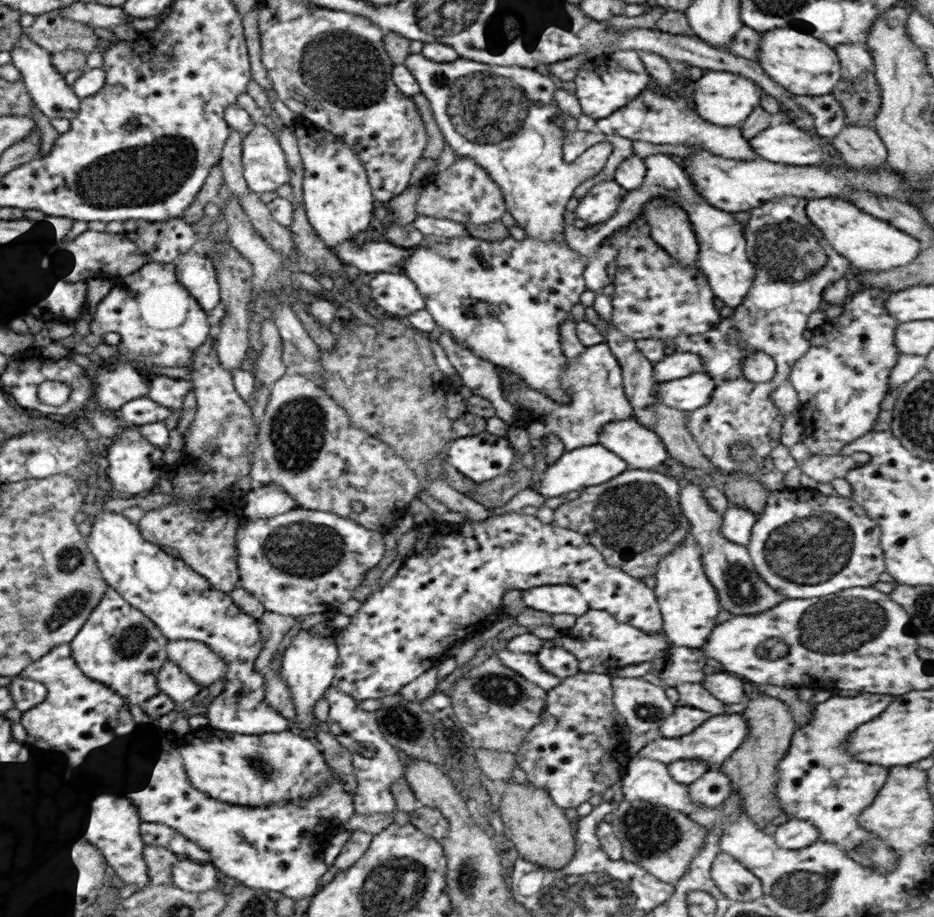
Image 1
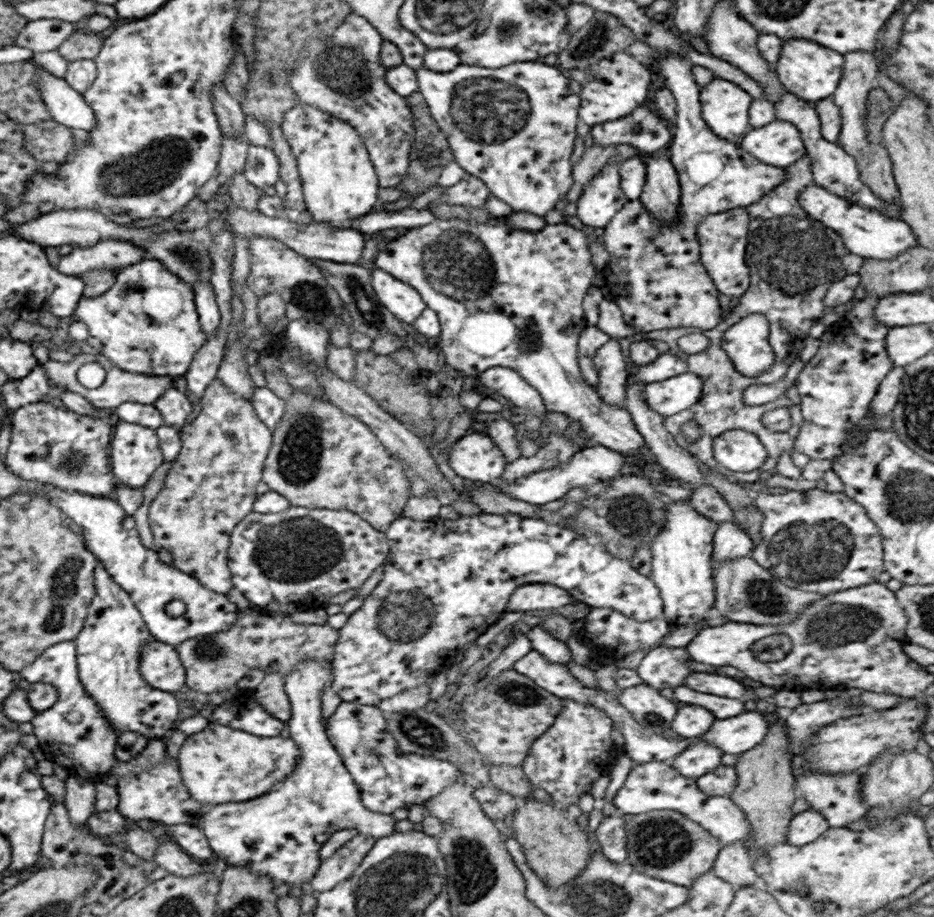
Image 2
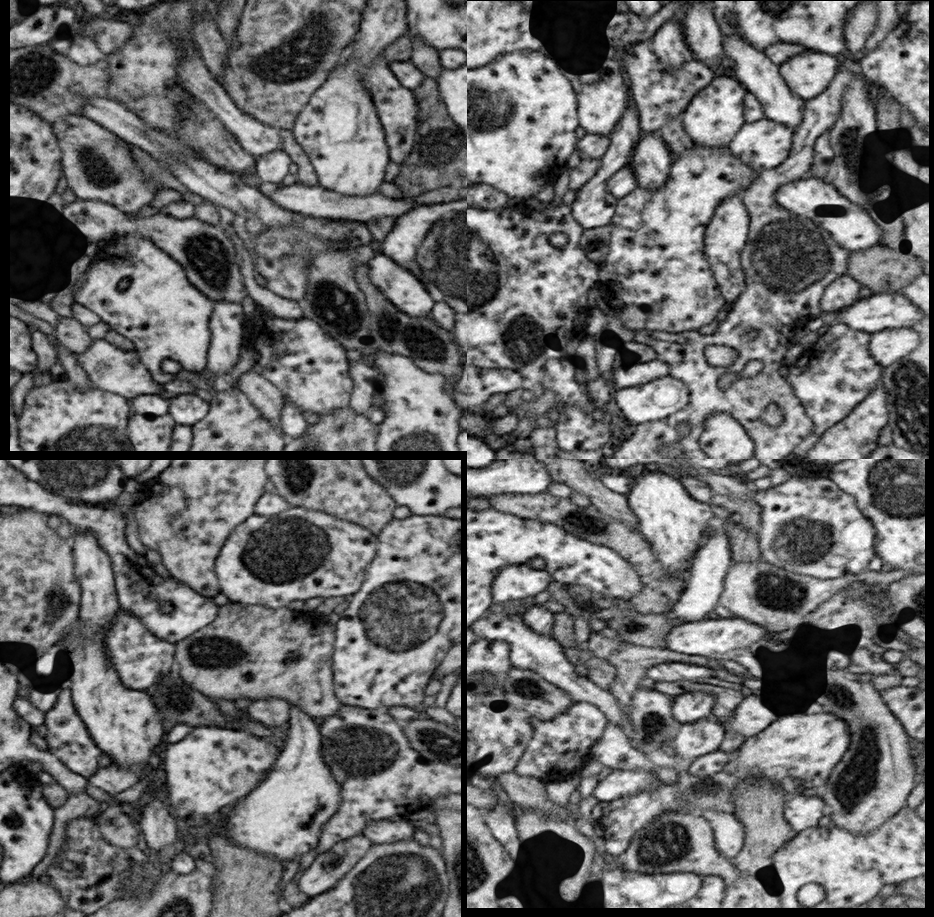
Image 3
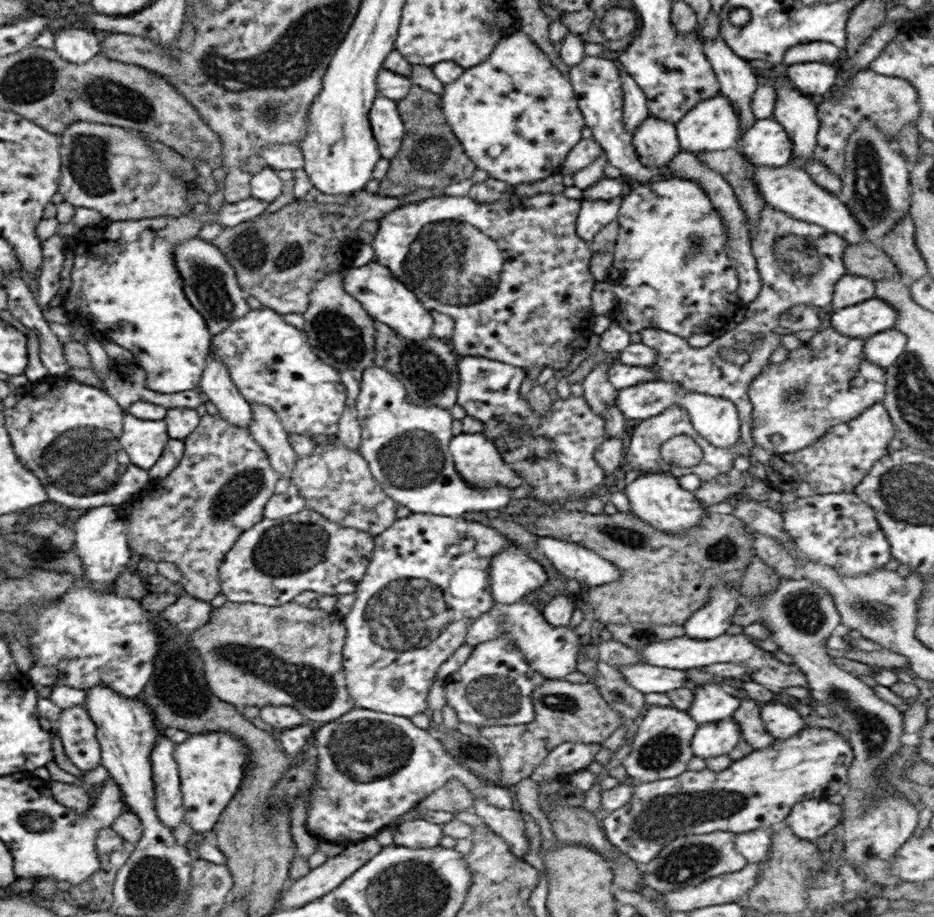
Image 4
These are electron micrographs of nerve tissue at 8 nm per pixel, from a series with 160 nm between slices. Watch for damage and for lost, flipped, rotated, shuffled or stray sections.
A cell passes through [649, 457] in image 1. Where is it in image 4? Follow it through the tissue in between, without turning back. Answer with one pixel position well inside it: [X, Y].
[517, 280]

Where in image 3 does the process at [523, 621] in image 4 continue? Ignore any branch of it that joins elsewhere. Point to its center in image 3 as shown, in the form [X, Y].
[543, 653]

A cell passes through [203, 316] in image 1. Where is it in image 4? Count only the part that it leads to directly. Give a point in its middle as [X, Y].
[125, 287]

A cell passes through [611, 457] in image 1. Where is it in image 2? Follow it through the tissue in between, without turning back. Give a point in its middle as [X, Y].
[594, 465]

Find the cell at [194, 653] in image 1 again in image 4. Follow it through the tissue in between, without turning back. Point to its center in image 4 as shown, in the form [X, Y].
[253, 655]

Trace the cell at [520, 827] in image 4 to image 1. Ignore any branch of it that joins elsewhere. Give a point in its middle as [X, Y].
[596, 897]

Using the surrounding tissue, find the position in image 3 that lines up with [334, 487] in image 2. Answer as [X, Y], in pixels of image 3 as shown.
[327, 488]

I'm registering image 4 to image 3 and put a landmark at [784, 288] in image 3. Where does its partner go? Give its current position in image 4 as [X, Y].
[790, 287]

